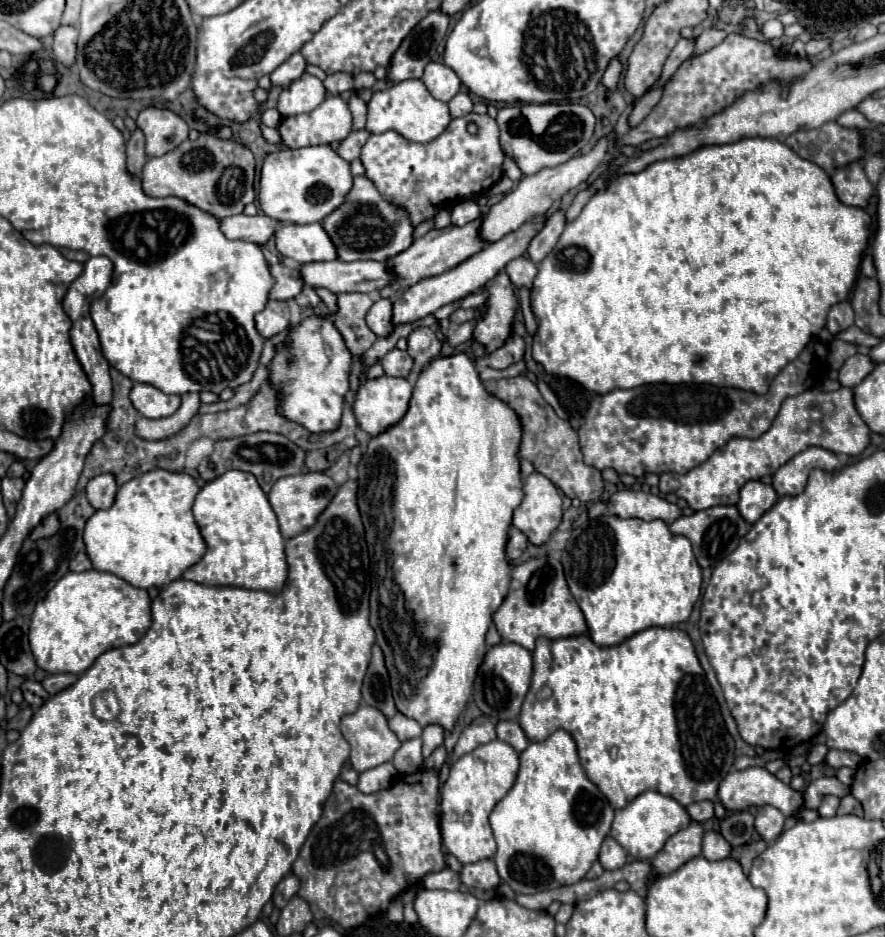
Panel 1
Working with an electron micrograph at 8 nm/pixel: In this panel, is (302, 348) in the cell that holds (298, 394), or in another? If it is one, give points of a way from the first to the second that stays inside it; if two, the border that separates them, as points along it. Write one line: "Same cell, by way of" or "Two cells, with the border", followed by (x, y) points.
Same cell, by way of (305, 371)

